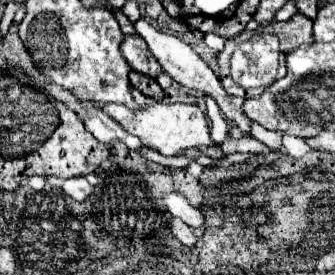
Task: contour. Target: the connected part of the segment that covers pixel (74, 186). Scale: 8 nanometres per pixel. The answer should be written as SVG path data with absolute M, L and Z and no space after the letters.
M70 177L62 181L62 191L76 201L84 201L92 193L92 185L86 181L86 177Z

